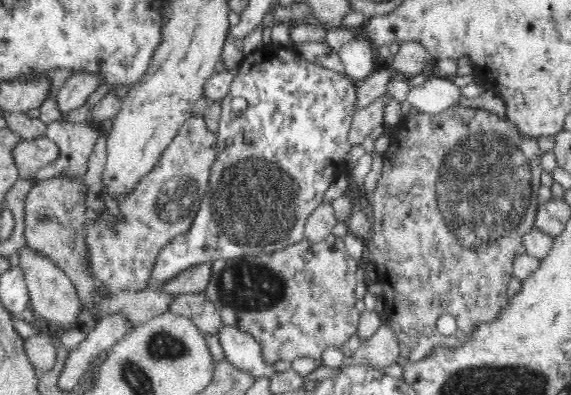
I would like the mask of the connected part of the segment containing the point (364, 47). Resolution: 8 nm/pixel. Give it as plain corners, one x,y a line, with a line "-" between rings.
368,38
355,39
341,46
338,53
346,76
359,83
374,73
373,46

